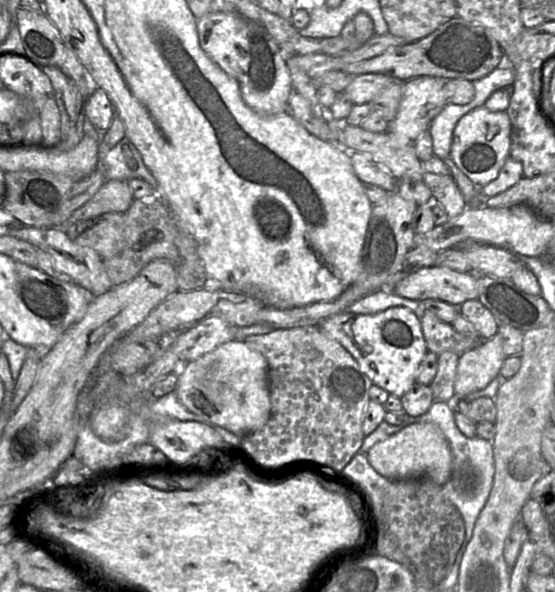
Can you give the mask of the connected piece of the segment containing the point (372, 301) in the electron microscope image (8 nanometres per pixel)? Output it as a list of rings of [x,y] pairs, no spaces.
[[[393,289],[381,290],[369,294],[350,305],[346,311],[353,314],[376,314],[387,310],[390,307],[406,307],[411,309],[419,320],[422,319],[425,308],[422,301],[415,301],[408,298],[398,296]]]

